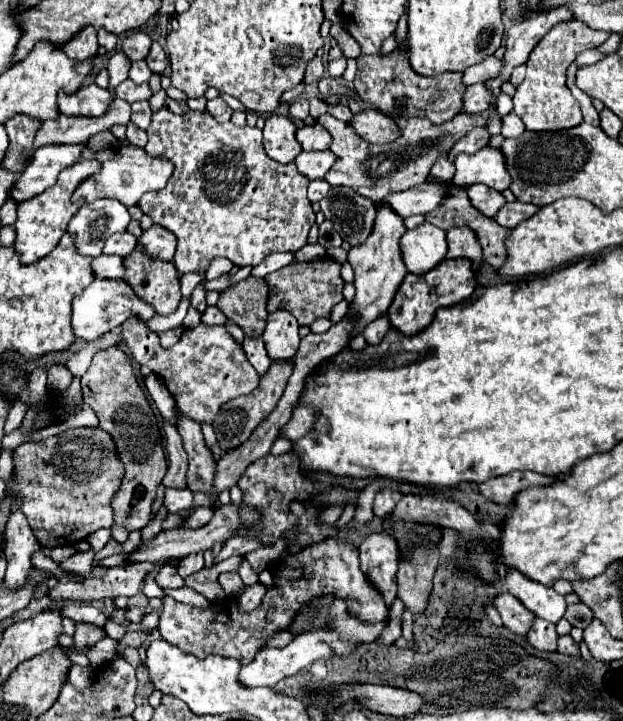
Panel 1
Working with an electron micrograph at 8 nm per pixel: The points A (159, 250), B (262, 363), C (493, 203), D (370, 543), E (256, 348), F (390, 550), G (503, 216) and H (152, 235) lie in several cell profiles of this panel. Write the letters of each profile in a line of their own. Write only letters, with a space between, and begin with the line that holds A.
A H
B E
C
D F
G

